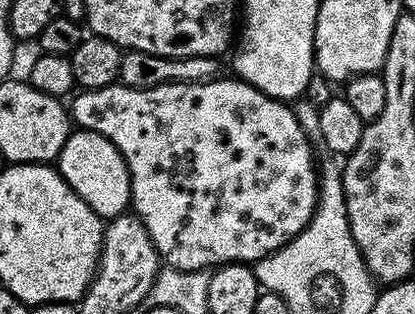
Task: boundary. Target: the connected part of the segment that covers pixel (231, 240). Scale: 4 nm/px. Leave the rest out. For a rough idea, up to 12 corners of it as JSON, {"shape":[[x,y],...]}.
{"shape":[[243,79],[80,90],[177,270],[309,225],[317,155]]}

